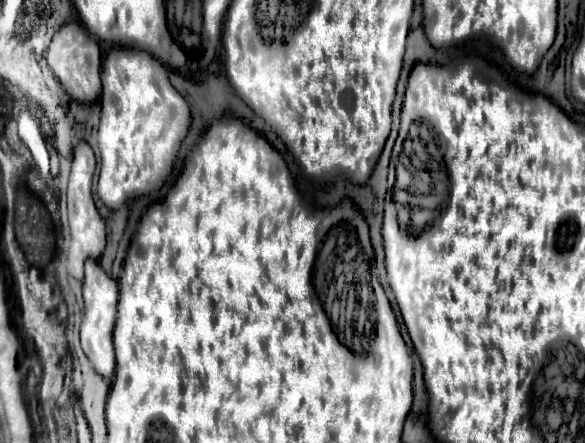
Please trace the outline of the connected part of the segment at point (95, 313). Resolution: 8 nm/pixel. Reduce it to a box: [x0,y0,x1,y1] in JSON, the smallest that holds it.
[80,260,118,380]

